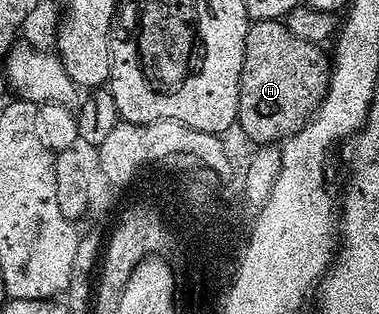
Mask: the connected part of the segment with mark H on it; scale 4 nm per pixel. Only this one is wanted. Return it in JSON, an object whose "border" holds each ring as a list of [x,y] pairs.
{"border":[[[284,43],[280,53],[244,53],[244,60],[242,61],[242,73],[240,74],[240,113],[238,116],[238,127],[244,130],[244,135],[248,139],[253,139],[256,145],[276,145],[285,139],[289,139],[294,133],[298,133],[298,129],[302,129],[311,119],[312,114],[320,108],[320,102],[323,101],[325,93],[328,91],[328,80],[330,78],[330,59],[326,54],[324,56],[325,48],[323,46],[307,43]]]}

